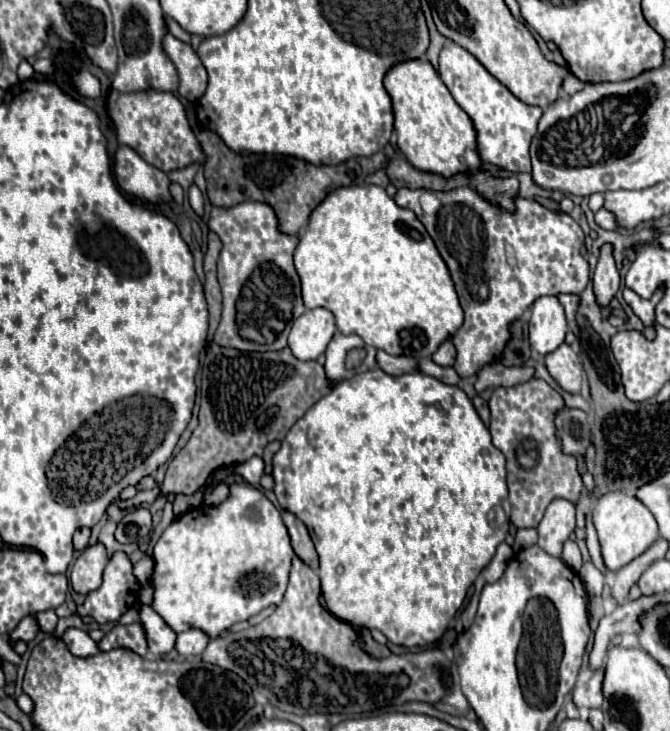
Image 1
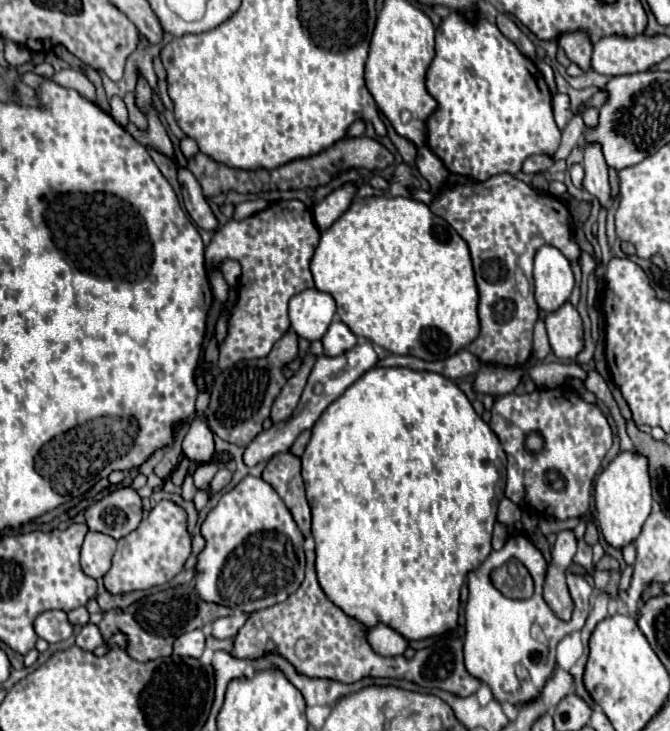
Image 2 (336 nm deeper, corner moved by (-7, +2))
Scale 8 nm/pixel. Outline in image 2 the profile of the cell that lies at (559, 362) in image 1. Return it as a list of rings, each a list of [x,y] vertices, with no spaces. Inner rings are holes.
[[[570,302],[546,316],[546,330],[552,352],[560,360],[576,360],[578,354],[584,350],[582,318]]]

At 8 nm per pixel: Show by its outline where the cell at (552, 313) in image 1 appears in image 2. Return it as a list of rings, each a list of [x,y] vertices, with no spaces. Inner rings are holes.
[[[542,246],[534,258],[534,296],[544,312],[556,312],[570,300],[574,274],[570,262],[554,246]]]

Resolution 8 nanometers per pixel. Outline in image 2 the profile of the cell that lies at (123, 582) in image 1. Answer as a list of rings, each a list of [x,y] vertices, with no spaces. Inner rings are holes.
[[[162,500],[150,510],[148,518],[144,518],[134,532],[118,540],[112,568],[104,576],[104,588],[116,596],[162,586],[170,582],[178,572],[182,572],[182,566],[188,560],[190,552],[192,542],[186,532],[186,512],[180,506]]]

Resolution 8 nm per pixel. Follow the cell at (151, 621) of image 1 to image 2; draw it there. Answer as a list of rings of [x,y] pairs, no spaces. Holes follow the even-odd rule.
[[[192,630],[186,632],[184,636],[180,636],[174,644],[174,654],[178,656],[192,656],[192,658],[200,658],[204,652],[204,640],[206,636],[202,634],[202,630]]]

